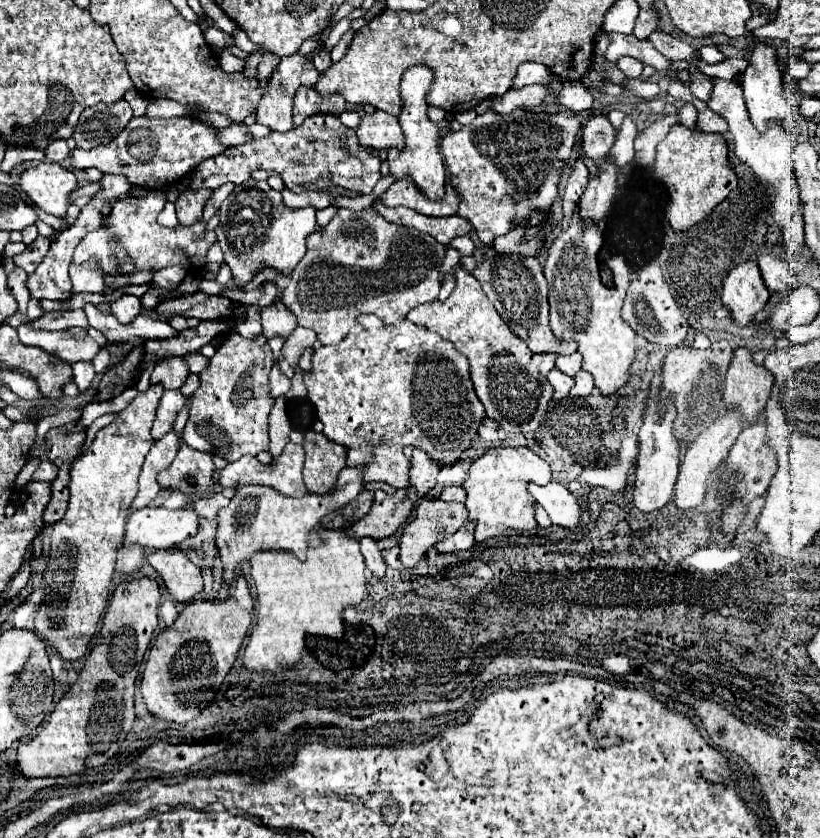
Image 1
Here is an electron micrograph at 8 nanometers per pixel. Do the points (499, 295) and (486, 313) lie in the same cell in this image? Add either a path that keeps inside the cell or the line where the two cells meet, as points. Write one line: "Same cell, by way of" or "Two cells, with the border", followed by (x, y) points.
Two cells, with the border (472, 274), (477, 278), (477, 281), (481, 284), (481, 289), (489, 298), (489, 301), (493, 303), (499, 315), (505, 320), (514, 336), (518, 338)

